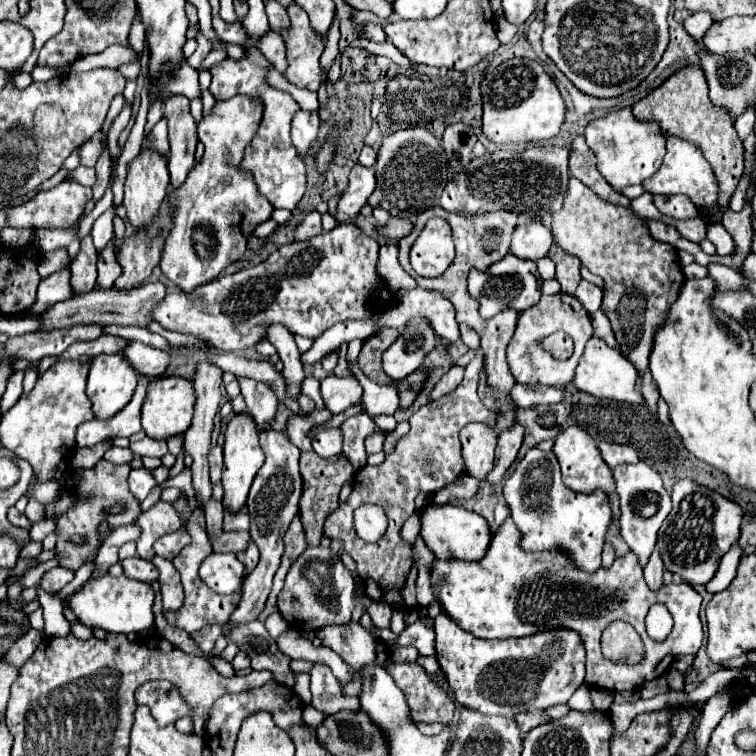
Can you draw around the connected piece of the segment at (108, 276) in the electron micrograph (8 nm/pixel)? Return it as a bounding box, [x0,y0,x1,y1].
[97,238,122,289]

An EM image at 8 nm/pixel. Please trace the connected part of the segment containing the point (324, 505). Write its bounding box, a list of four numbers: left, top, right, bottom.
[299,453,355,547]

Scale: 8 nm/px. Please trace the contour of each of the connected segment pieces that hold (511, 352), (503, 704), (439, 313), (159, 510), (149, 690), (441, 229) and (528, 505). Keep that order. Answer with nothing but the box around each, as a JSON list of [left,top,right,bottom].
[[507,293,593,389],[435,613,585,717],[377,287,459,343],[135,500,182,559],[135,681,189,727],[411,219,453,277],[503,447,611,573]]

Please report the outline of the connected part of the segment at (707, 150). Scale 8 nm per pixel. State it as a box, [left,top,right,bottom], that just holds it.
[633,67,745,223]

